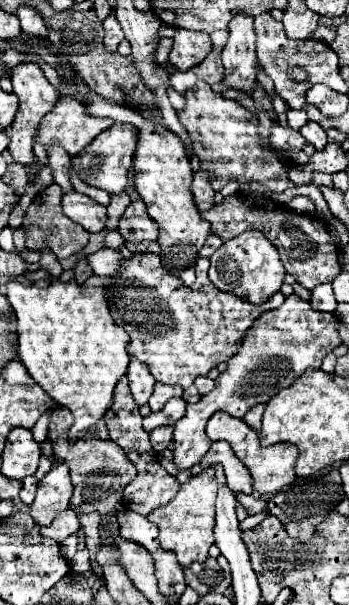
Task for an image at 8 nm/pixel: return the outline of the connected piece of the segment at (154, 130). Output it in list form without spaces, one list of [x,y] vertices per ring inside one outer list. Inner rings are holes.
[[[74,75],[72,81],[80,87],[80,95],[88,107],[88,113],[94,117],[110,117],[118,123],[126,123],[138,129],[138,149],[134,153],[134,169],[136,169],[136,191],[148,207],[148,215],[160,227],[160,259],[170,275],[182,279],[184,285],[194,283],[194,263],[200,257],[200,249],[210,235],[210,223],[200,217],[200,211],[194,203],[194,195],[190,191],[190,183],[194,179],[194,171],[184,153],[184,143],[166,127],[146,121],[128,105],[122,105],[112,99],[104,99],[90,91],[80,75]]]

